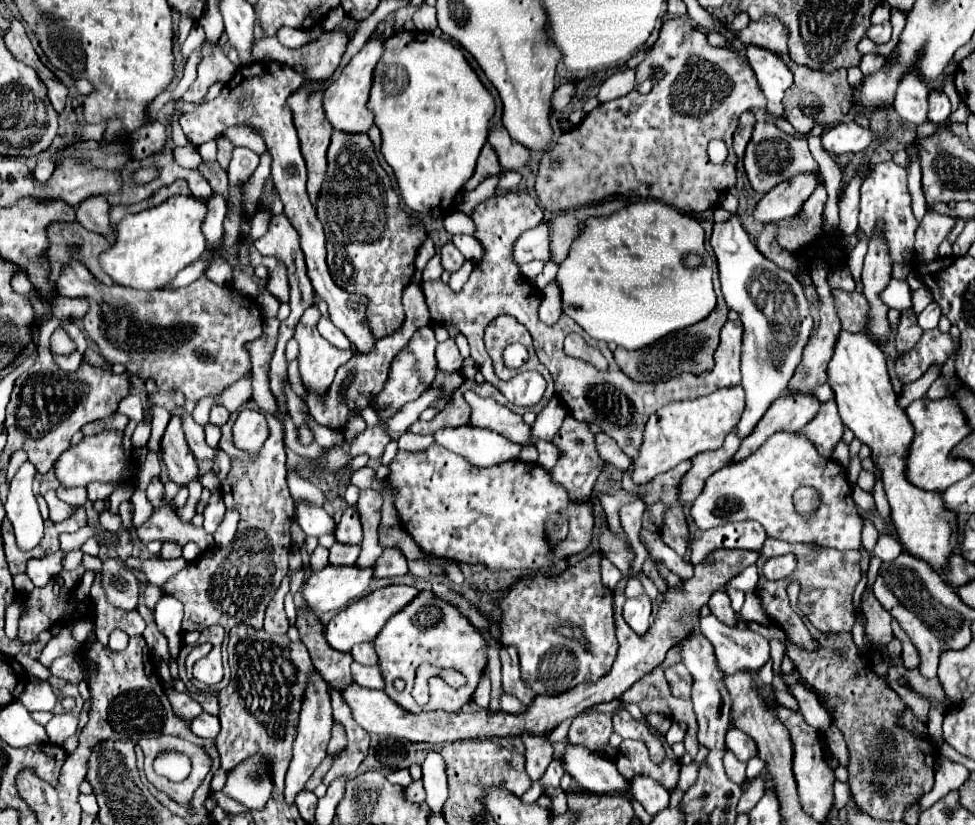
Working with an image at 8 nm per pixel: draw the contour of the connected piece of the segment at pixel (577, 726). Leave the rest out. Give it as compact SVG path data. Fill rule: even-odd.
M586 713L572 721L568 741L584 745L592 751L604 751L612 733L614 733L612 713Z

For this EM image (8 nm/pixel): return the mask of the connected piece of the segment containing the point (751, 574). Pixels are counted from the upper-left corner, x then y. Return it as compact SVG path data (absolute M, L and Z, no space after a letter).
M755 564L746 567L742 573L738 573L736 577L732 577L726 585L724 585L724 589L740 589L743 592L752 592L752 589L757 586L759 580L758 569Z

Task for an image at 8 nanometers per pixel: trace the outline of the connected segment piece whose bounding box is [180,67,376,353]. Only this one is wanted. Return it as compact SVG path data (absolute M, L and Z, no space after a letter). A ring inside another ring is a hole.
M292 67L276 69L276 71L238 69L236 75L232 77L232 81L228 85L224 85L224 89L220 91L220 95L216 99L206 101L200 107L188 109L180 117L180 127L182 127L184 135L194 145L202 145L210 139L218 139L228 127L238 125L238 123L252 125L264 135L266 147L272 153L272 179L274 179L278 195L284 203L284 215L290 219L290 223L296 227L296 231L300 235L300 247L304 251L304 259L306 259L308 277L312 281L312 287L314 287L316 295L328 303L328 313L330 313L332 323L350 339L350 343L356 347L356 351L370 353L376 345L376 337L366 323L366 305L360 305L356 311L350 311L346 307L348 299L360 299L360 303L362 303L362 297L348 294L344 289L338 287L330 277L330 271L326 265L324 231L322 231L322 225L316 217L316 209L310 203L310 197L306 193L306 165L304 165L304 159L300 153L300 141L296 135L296 127L292 123L292 113L290 113L290 107L286 105L288 95L294 93L302 85L304 85L304 79L300 75L296 75L292 71Z

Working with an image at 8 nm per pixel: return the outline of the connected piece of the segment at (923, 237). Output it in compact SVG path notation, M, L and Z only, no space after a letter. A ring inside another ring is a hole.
M928 211L924 215L916 229L916 253L920 253L920 259L934 261L938 257L938 245L948 239L954 223L954 217L940 215L936 211Z

